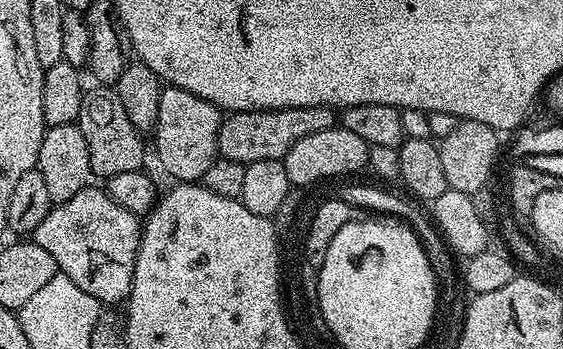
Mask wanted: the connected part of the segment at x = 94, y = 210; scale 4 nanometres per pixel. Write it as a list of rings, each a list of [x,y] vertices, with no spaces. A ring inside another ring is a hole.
[[[90,185],[75,193],[71,201],[54,205],[31,239],[55,257],[58,272],[71,277],[83,293],[91,293],[102,305],[117,305],[113,303],[129,298],[142,226],[138,216],[123,209],[100,186]]]

